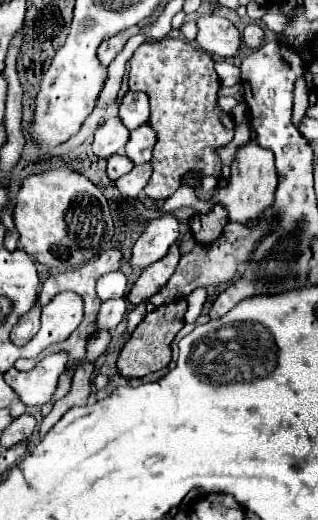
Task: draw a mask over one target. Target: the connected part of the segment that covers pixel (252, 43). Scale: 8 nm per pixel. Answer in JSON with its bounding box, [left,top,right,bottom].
[242,23,264,49]

